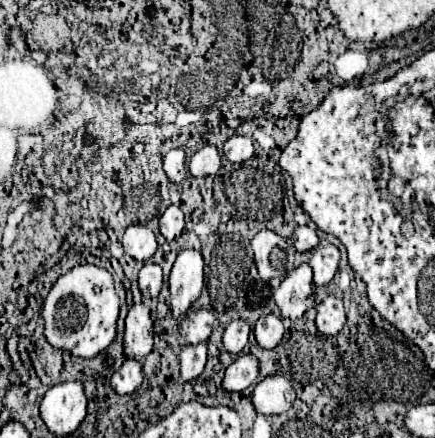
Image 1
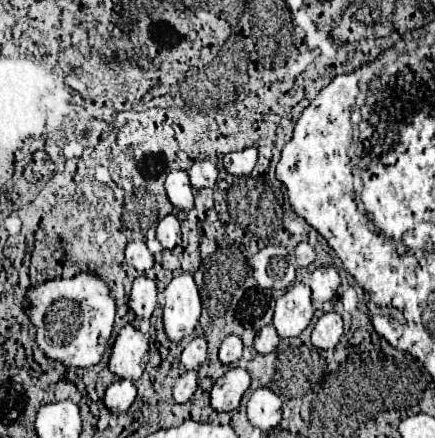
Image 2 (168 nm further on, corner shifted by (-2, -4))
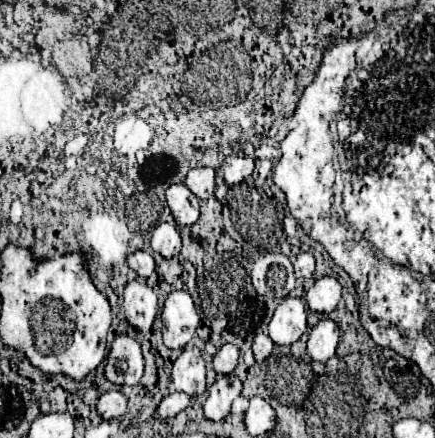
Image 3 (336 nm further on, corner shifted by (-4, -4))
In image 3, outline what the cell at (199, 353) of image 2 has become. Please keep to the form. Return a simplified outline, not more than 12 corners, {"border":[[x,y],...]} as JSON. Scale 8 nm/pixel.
{"border":[[184,347],[172,367],[172,387],[190,397],[206,391],[200,349]]}

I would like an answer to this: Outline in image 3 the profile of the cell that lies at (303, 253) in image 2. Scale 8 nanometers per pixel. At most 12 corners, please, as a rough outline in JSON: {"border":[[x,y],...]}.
{"border":[[300,253],[294,261],[296,277],[310,279],[314,275],[312,253]]}

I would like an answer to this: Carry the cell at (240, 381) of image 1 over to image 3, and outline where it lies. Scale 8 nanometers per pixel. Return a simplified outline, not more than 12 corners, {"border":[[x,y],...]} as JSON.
{"border":[[220,375],[204,401],[204,417],[222,421],[240,391],[236,375]]}

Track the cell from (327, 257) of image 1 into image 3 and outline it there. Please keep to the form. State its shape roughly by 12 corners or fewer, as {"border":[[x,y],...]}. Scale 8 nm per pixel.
{"border":[[334,277],[318,279],[306,293],[310,311],[334,311],[342,287]]}

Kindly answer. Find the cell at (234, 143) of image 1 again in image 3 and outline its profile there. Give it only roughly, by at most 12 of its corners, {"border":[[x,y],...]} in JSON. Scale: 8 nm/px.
{"border":[[230,155],[222,161],[224,181],[238,185],[252,175],[254,159]]}

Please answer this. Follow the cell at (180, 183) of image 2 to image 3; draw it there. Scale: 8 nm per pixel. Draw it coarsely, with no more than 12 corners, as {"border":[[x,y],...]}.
{"border":[[184,183],[166,201],[178,227],[198,221],[198,199]]}

